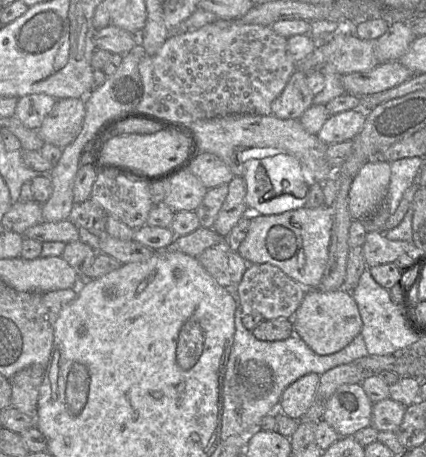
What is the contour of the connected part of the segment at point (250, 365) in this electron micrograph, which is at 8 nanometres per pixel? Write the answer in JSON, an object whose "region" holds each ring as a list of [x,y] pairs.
{"region":[[[223,238],[217,245],[221,245],[227,253],[232,273],[232,284],[224,288],[237,303],[233,346],[224,379],[224,411],[221,428],[221,441],[224,441],[231,436],[248,436],[258,428],[258,424],[264,416],[277,410],[282,393],[297,379],[309,373],[322,375],[335,367],[351,363],[369,354],[361,334],[357,335],[345,348],[330,355],[316,354],[295,333],[280,341],[258,340],[252,331],[247,330],[243,325],[244,315],[237,291],[248,264],[251,263],[247,263],[237,251],[231,250],[226,238]]]}

